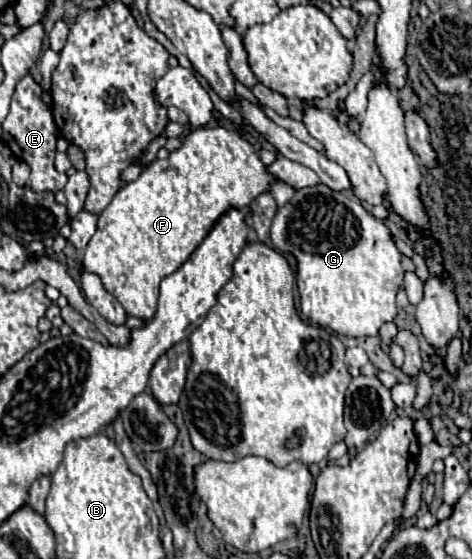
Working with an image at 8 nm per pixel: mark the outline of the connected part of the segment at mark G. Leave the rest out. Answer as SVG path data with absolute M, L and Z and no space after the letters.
M324 183L300 189L296 191L296 199L278 209L270 235L278 251L292 253L298 259L296 283L300 293L300 309L312 323L348 337L374 337L384 323L394 321L398 315L396 293L404 285L406 273L402 267L402 253L396 247L388 225L372 217L358 199L332 191L330 187L324 187Z

